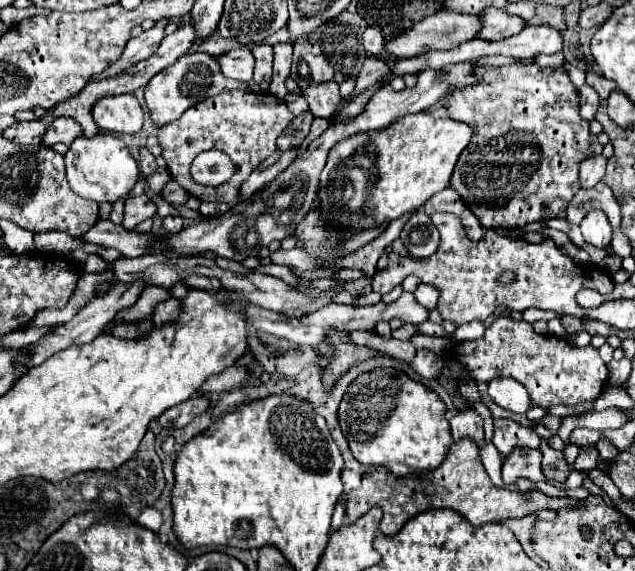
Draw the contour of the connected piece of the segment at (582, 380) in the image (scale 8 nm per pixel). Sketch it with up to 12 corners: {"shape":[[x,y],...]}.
{"shape":[[498,316],[446,356],[476,382],[518,380],[534,406],[598,398],[592,344]]}

